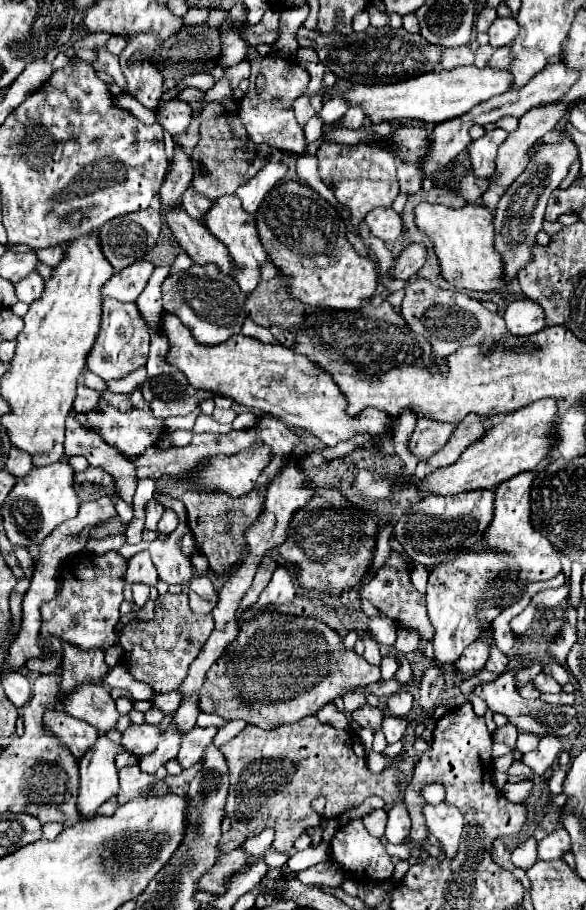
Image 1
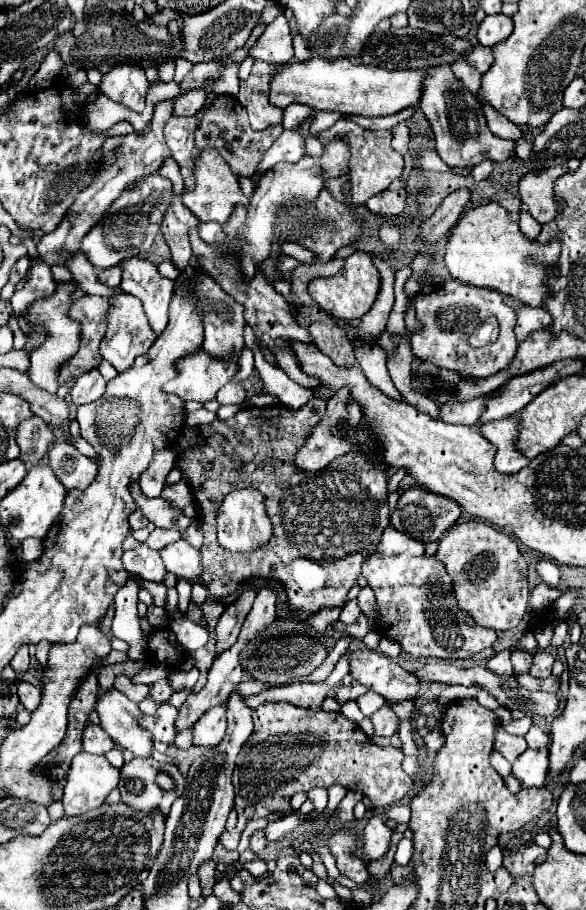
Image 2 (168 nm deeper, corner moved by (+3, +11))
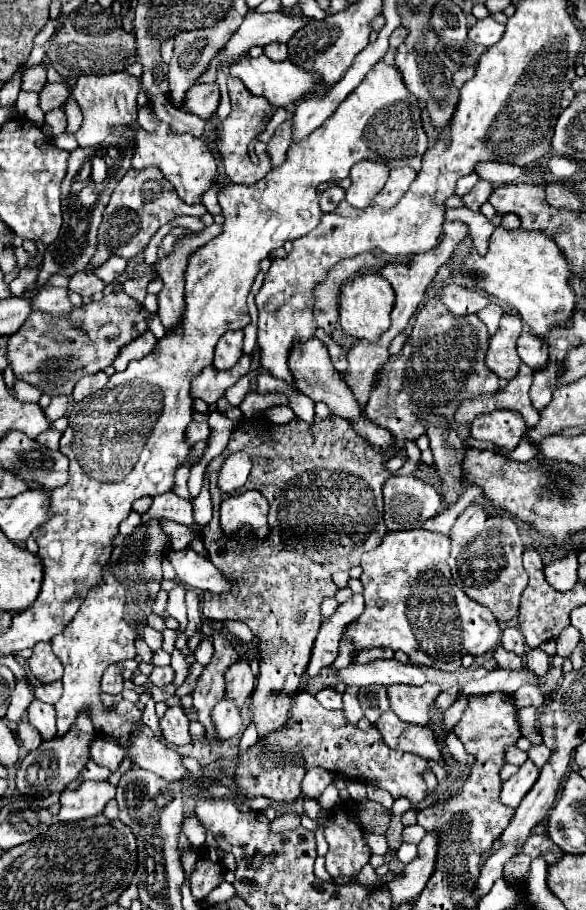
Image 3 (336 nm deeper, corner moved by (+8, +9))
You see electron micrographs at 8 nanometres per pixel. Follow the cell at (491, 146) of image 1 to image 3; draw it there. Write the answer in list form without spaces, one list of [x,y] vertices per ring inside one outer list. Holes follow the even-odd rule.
[[[474,172],[474,174],[470,174],[470,176],[460,178],[460,180],[458,180],[458,184],[456,184],[456,194],[458,194],[458,196],[468,194],[468,192],[470,192],[470,188],[472,188],[478,180],[480,180],[480,176],[478,176],[476,172]]]

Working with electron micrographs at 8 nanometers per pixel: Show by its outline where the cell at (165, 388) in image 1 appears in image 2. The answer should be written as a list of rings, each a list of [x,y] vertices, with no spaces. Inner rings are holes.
[[[205,352],[187,356],[177,362],[179,376],[163,386],[165,392],[177,394],[181,400],[207,402],[217,396],[217,390],[225,386],[239,370],[237,364],[223,364]]]

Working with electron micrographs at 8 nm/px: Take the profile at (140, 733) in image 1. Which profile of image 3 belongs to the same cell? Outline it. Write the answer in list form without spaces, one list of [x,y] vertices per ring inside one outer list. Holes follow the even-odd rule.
[[[180,706],[168,708],[166,714],[160,718],[160,730],[162,730],[164,740],[172,746],[188,744],[192,740],[190,732],[188,732],[188,724],[190,724],[190,720],[186,718],[186,714]]]

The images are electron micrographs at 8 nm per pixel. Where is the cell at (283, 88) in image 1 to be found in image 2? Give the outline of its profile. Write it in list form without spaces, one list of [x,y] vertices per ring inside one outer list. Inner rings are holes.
[[[257,60],[255,66],[253,66],[253,70],[251,70],[251,74],[249,74],[249,78],[247,80],[239,80],[237,100],[245,106],[245,110],[249,114],[249,124],[251,124],[253,130],[265,130],[267,126],[281,124],[281,120],[283,120],[283,110],[271,106],[269,96],[267,96],[267,80],[271,80],[271,72],[275,72],[275,68],[279,68],[279,66],[263,64],[261,60]]]

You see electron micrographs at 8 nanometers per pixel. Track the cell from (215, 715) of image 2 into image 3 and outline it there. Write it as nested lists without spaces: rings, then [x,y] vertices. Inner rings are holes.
[[[222,700],[222,702],[218,702],[218,706],[214,706],[212,722],[216,728],[218,740],[230,740],[232,736],[242,734],[246,728],[242,722],[240,710],[230,700]]]

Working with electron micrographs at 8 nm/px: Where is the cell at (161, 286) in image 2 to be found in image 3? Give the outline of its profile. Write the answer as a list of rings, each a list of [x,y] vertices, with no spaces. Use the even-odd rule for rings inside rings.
[[[112,256],[106,264],[102,264],[100,268],[96,268],[94,274],[96,274],[98,278],[102,278],[106,284],[110,284],[110,282],[118,280],[118,276],[122,276],[124,268],[126,268],[126,260],[120,258],[120,256]]]

